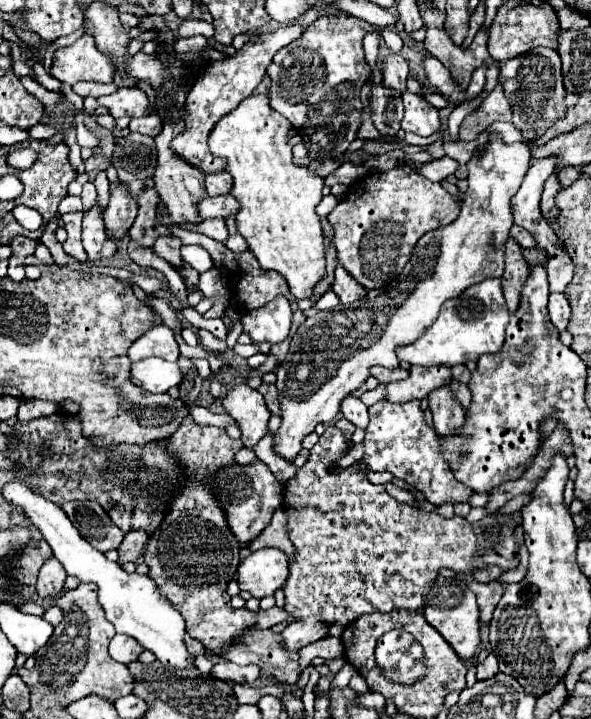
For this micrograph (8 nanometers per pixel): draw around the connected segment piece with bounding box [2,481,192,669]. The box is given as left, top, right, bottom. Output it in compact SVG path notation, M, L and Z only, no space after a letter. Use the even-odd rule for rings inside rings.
M12 481L4 485L4 497L6 501L18 505L28 513L28 519L40 529L44 539L54 551L54 557L62 563L68 575L78 577L84 583L96 583L100 605L106 611L106 619L114 625L116 633L126 633L134 637L144 649L152 651L156 659L164 665L172 665L178 669L184 669L192 663L186 647L182 645L182 637L186 633L182 615L172 607L170 601L166 601L160 593L156 583L148 575L138 573L126 573L118 563L112 563L106 559L104 553L94 549L84 537L80 537L78 529L72 525L72 521L66 517L62 507L54 505L52 501L46 501L44 497L38 497L26 485L20 481Z

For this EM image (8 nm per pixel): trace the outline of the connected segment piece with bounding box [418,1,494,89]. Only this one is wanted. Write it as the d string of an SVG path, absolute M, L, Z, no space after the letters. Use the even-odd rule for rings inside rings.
M418 1L418 11L426 27L426 51L442 61L442 65L452 73L462 89L466 89L466 85L470 83L474 69L482 65L490 67L494 63L490 53L486 51L488 29L480 29L468 49L456 47L442 27L442 13L436 9L436 5L432 5L432 1L426 1L424 5L420 5Z

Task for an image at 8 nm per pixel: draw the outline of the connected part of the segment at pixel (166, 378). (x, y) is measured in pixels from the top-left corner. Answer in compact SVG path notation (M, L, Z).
M158 357L132 363L130 381L150 393L166 393L170 387L178 387L180 369L178 363L168 363Z

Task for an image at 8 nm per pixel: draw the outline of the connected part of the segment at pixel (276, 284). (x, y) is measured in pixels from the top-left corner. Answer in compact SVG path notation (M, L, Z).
M248 251L238 255L238 263L240 263L240 271L236 273L236 281L238 281L238 287L236 287L236 301L238 301L238 309L242 313L246 311L252 311L252 309L258 309L266 303L270 303L274 297L278 295L284 295L288 301L290 301L290 307L292 307L292 324L290 333L287 339L284 339L282 343L278 345L272 345L272 355L282 361L288 353L288 343L290 343L298 325L306 319L304 313L298 309L298 301L296 297L290 293L284 277L280 273L274 273L274 271L264 271L260 269L258 261L254 255L250 255Z

